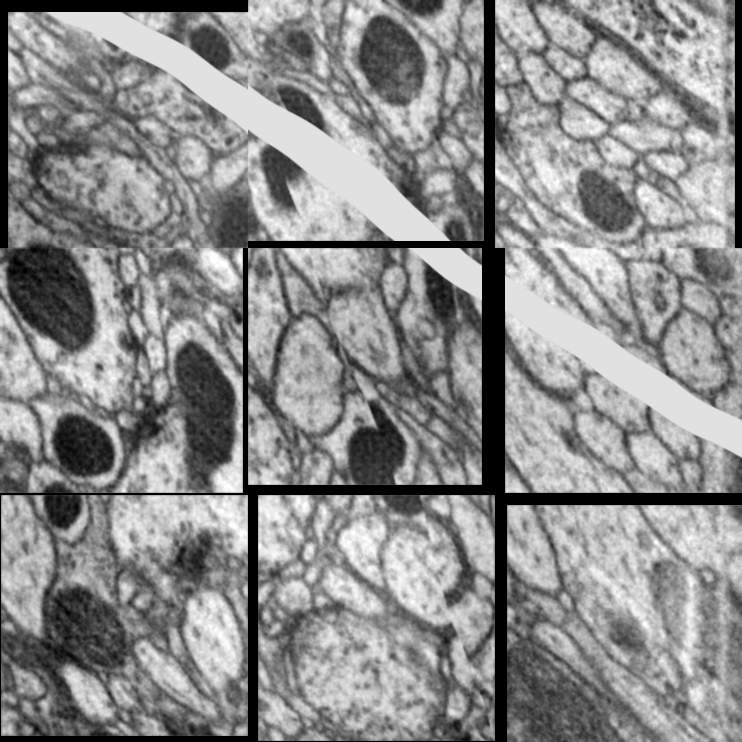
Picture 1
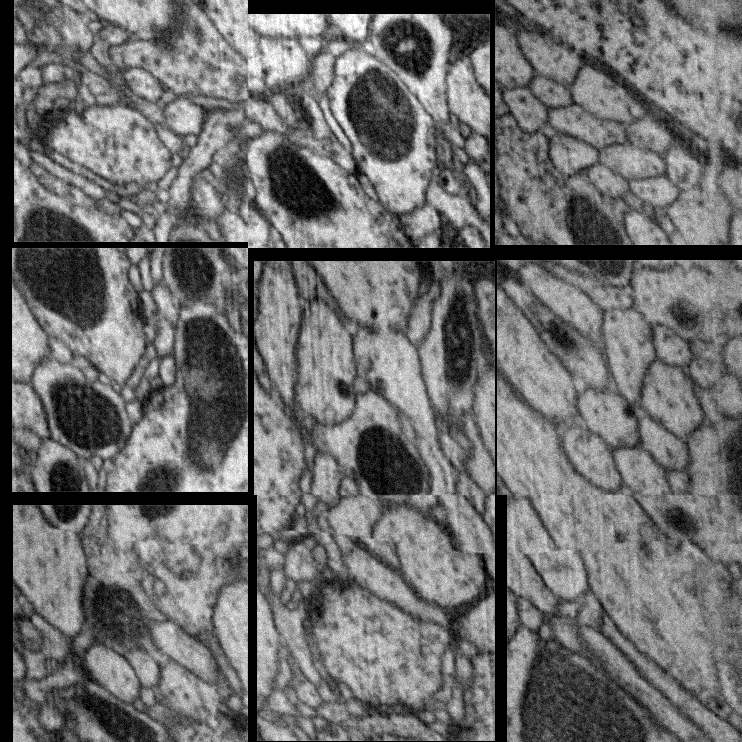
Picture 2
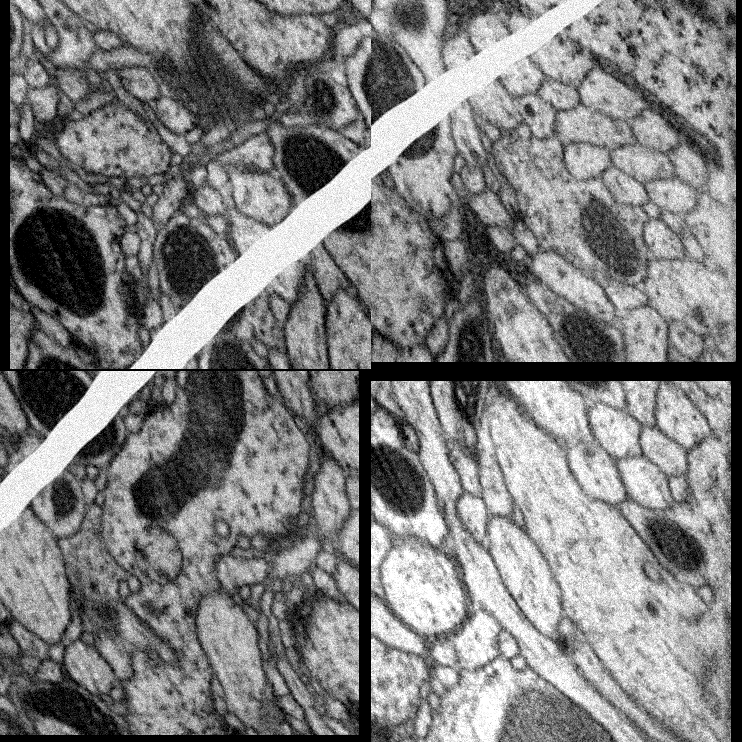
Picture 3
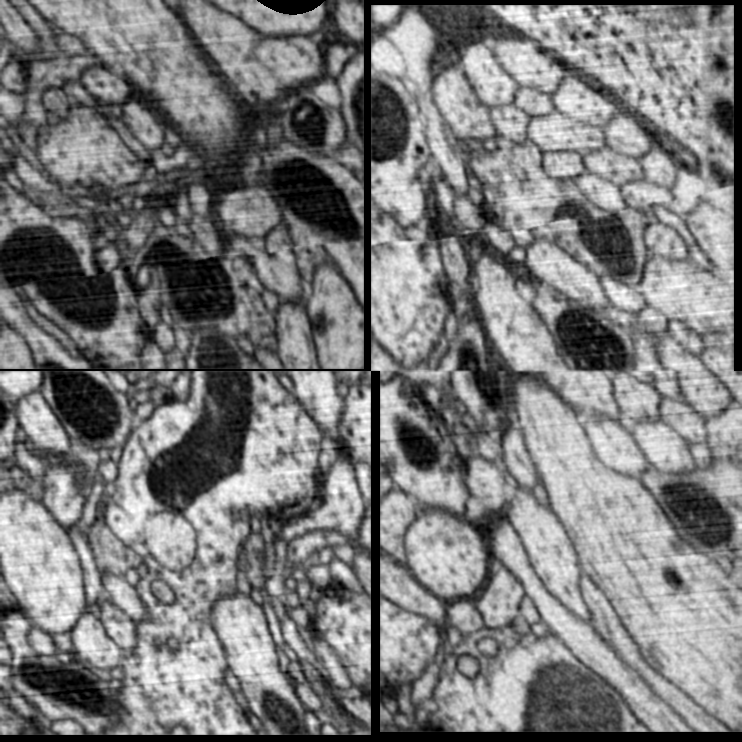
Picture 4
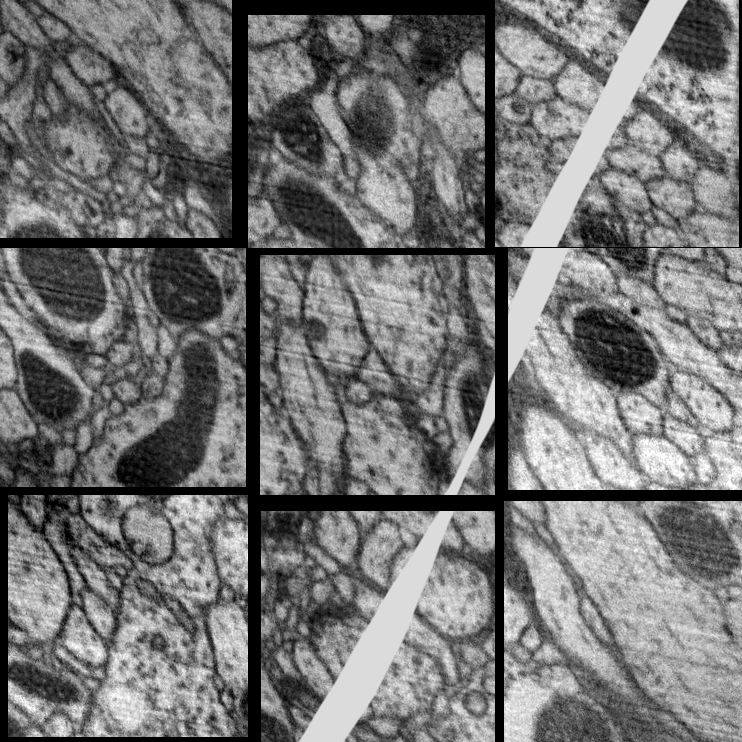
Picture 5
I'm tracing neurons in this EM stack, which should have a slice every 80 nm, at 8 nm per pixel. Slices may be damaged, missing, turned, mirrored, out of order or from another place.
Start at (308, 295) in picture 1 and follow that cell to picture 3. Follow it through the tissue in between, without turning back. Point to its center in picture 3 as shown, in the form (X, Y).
(331, 278)

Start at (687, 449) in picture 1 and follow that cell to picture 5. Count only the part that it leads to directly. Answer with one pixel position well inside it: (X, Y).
(687, 438)

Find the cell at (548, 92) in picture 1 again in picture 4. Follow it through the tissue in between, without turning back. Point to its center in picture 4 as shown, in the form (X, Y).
(509, 121)

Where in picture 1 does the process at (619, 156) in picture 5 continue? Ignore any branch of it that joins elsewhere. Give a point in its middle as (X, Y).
(643, 137)

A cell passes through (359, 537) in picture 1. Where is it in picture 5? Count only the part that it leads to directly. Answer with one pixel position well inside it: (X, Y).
(380, 546)

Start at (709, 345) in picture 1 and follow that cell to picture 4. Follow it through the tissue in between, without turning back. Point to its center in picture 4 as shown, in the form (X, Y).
(703, 390)

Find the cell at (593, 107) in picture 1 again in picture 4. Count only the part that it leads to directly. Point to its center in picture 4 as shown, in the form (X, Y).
(557, 132)

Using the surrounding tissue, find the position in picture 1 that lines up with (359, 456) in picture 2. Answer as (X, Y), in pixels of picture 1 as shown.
(348, 459)

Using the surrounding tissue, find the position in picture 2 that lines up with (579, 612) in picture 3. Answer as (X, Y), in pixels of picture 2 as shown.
(602, 590)

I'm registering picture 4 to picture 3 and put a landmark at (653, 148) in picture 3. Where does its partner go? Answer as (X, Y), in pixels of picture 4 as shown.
(631, 155)

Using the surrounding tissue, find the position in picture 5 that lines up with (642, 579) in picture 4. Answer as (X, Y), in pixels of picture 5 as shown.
(641, 604)

